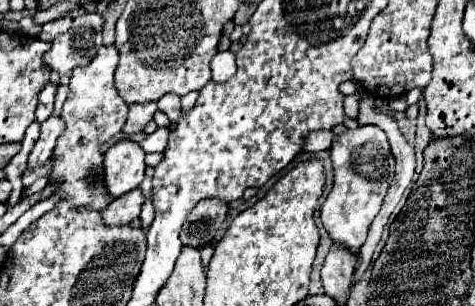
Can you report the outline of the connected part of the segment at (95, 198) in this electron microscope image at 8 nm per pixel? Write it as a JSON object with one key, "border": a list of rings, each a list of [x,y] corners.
{"border":[[[114,45],[110,47],[100,47],[100,51],[96,53],[96,57],[90,61],[88,67],[78,67],[72,71],[70,77],[70,93],[68,99],[62,107],[62,121],[66,123],[66,129],[62,131],[62,135],[56,141],[54,153],[50,157],[52,161],[52,173],[50,173],[50,181],[56,181],[62,177],[62,183],[58,185],[56,193],[52,197],[60,197],[60,201],[70,201],[74,207],[86,207],[92,211],[104,211],[110,203],[110,195],[106,191],[106,183],[104,183],[104,153],[100,151],[100,147],[110,141],[114,135],[118,135],[126,123],[126,111],[128,111],[128,103],[118,95],[116,87],[114,87],[114,71],[118,65],[118,51]]]}

